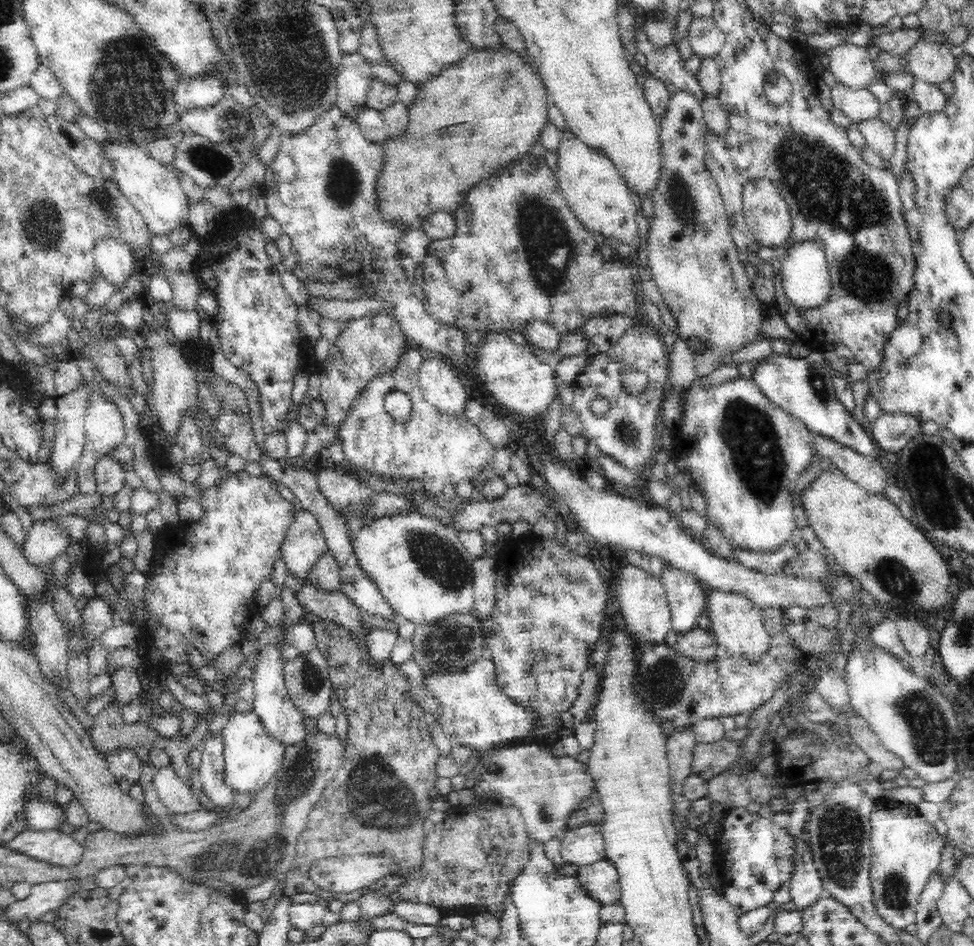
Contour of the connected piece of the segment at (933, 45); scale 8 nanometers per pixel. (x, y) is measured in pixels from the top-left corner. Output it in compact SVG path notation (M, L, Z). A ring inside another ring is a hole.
M921 38L910 48L909 66L907 70L914 78L940 86L943 82L953 78L957 69L957 62L950 45L934 41L924 41Z

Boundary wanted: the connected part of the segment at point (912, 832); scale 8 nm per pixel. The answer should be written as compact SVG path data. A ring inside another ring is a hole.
M902 804L876 810L870 816L872 840L872 870L870 870L873 904L891 927L913 929L920 896L932 874L938 872L946 838L918 814L917 805Z

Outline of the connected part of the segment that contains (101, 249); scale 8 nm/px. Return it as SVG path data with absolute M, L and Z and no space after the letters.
M100 239L93 248L95 270L110 284L122 288L134 272L134 255L126 243L116 239Z

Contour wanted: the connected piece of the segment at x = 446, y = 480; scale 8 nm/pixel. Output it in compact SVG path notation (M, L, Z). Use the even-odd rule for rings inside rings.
M413 346L404 352L394 374L386 374L382 378L372 380L354 402L348 418L340 425L337 438L342 443L342 453L344 453L346 464L353 465L357 470L362 470L372 476L391 481L400 479L405 481L409 479L420 480L426 484L423 492L426 494L425 496L436 496L443 493L443 487L446 485L456 486L458 482L462 481L472 482L481 470L490 466L494 452L496 452L496 446L484 438L480 429L474 423L469 422L465 414L456 416L456 418L443 416L424 399L418 383L418 375L424 360L419 349ZM396 391L408 394L412 402L411 417L406 422L396 423L385 410L386 396Z

